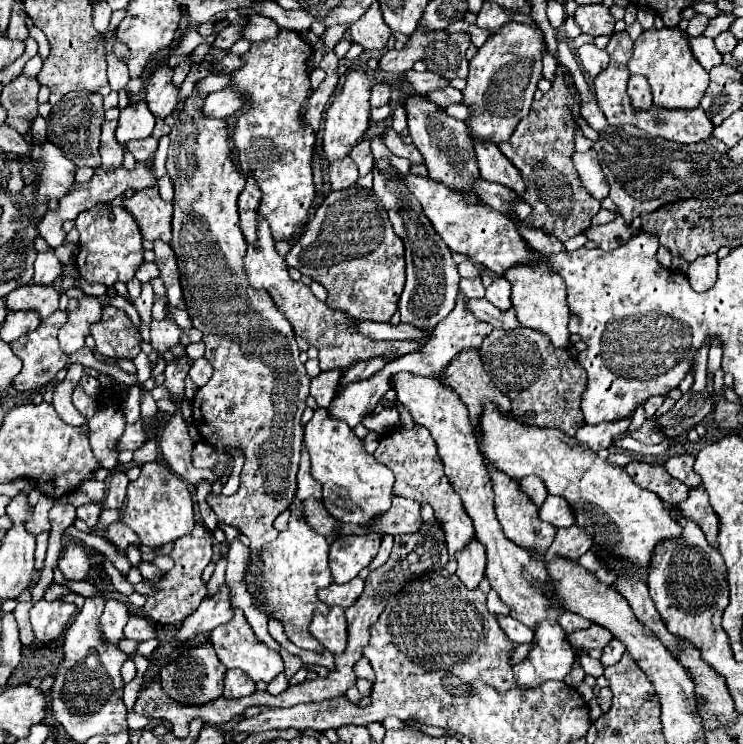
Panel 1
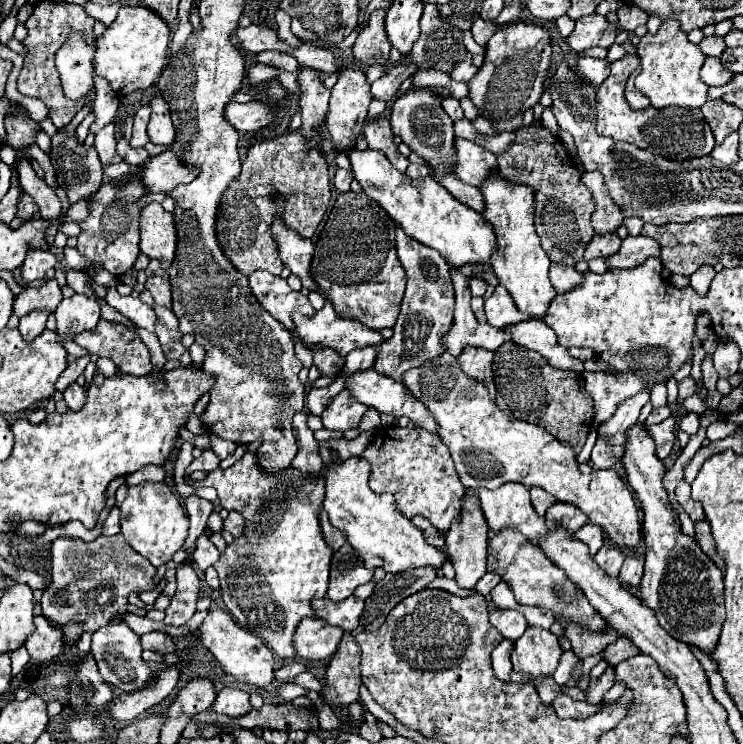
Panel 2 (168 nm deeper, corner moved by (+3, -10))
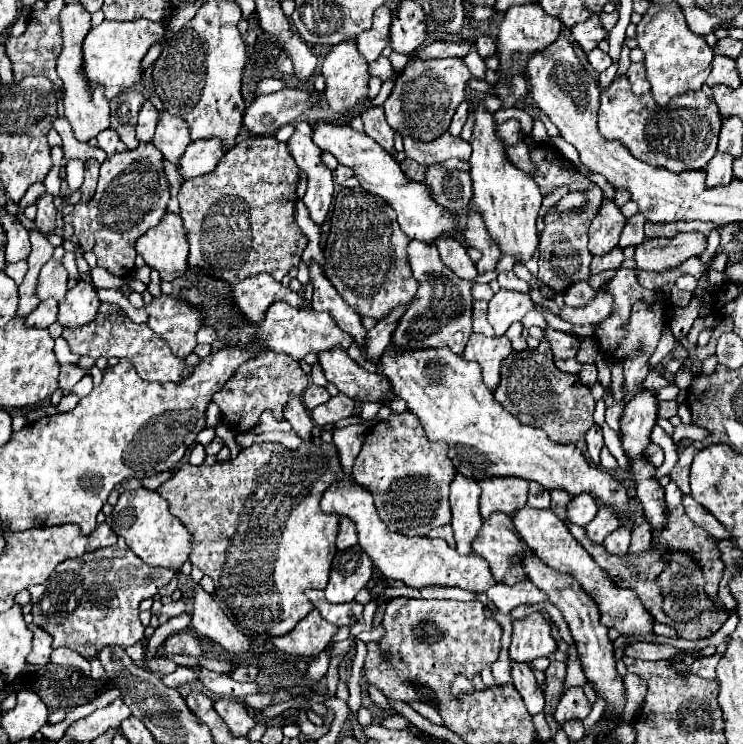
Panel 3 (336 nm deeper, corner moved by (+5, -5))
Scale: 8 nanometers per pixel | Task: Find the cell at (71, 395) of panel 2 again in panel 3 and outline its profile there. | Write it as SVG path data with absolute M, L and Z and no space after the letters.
M62 365L62 367L60 367L60 377L58 377L60 387L62 387L66 393L70 393L72 387L74 387L84 375L86 375L86 369L80 369L80 367L74 367L74 365Z

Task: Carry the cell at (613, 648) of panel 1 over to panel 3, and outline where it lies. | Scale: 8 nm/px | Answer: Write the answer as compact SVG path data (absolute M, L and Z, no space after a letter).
M568 687L556 707L556 721L564 723L568 719L584 719L590 713L590 709L592 705L584 695L582 687Z

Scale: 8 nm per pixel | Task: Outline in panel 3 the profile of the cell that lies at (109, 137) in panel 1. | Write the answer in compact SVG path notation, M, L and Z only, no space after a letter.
M104 129L98 133L98 147L104 149L108 155L114 155L114 153L120 153L120 151L126 151L126 145L118 139L116 131L112 129Z

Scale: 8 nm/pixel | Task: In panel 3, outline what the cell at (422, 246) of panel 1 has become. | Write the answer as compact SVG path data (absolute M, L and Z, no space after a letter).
M410 241L408 261L412 267L412 275L418 281L418 293L414 301L408 305L406 313L400 317L392 345L396 351L414 351L428 347L450 347L456 355L462 355L462 347L466 347L468 337L472 335L472 283L462 283L442 261L438 255L438 247L434 243Z

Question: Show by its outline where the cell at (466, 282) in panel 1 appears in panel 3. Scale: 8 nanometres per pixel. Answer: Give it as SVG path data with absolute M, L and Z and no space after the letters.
M474 301L474 307L472 307L472 325L474 325L476 333L494 335L494 329L486 321L486 301Z

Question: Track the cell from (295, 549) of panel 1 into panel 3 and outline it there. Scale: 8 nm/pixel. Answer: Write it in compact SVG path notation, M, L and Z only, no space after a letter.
M254 443L242 449L236 459L222 463L182 463L174 475L158 487L158 493L170 503L170 513L192 533L190 563L214 579L214 597L222 611L248 635L280 637L290 633L292 627L314 609L304 591L324 589L328 583L340 517L322 513L320 497L330 483L342 477L344 471L334 443L322 443L320 447L302 443L296 451L280 443Z

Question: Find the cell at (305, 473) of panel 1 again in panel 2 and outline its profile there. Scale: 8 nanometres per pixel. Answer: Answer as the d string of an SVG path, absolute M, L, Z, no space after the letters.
M296 412L294 414L294 436L298 440L298 454L292 460L292 466L302 470L302 472L310 472L314 476L320 474L320 470L324 468L324 462L318 454L318 442L314 438L314 432L308 428L306 424L306 412Z

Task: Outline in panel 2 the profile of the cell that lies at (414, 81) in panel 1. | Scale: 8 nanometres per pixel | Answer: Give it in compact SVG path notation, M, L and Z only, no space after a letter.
M442 96L442 108L446 110L446 114L448 114L454 122L464 118L462 108L460 108L460 102L458 102L454 96Z

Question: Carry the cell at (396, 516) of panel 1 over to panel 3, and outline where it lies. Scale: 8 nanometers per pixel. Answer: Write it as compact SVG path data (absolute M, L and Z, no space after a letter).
M444 525L444 527L436 527L428 533L428 537L442 537L448 541L450 547L454 547L454 535L452 535L452 527L450 525Z

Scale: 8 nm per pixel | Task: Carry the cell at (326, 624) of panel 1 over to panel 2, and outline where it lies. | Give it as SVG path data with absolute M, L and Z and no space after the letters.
M304 618L294 632L294 648L300 658L324 660L310 656L332 656L342 640L342 630L322 618Z

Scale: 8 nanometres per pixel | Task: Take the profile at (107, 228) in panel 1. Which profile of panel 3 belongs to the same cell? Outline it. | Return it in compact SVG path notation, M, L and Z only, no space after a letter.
M140 143L134 151L110 155L100 167L98 189L88 203L78 203L64 223L74 227L80 245L90 247L98 257L98 265L114 275L130 275L134 271L134 243L142 231L158 225L170 199L168 181L162 169L162 153L152 143Z

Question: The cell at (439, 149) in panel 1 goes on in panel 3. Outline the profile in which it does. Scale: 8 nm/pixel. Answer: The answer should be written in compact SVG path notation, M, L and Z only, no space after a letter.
M416 59L410 67L406 67L406 71L402 71L394 91L384 103L386 121L402 137L420 139L424 143L438 139L444 131L448 131L456 107L468 97L466 83L470 77L472 75L462 59Z

